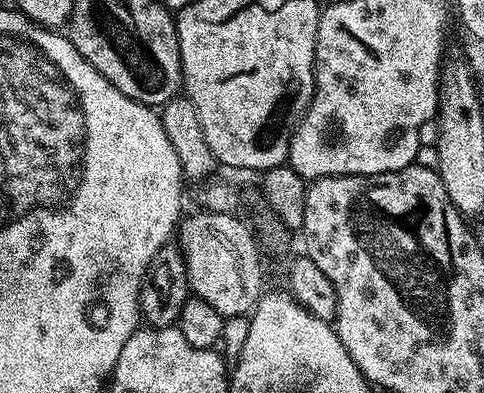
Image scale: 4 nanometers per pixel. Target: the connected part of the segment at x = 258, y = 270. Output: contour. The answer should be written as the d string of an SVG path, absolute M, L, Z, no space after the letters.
M195 210L177 225L177 247L183 252L190 291L224 318L246 317L258 304L263 288L263 264L251 232L229 212Z

